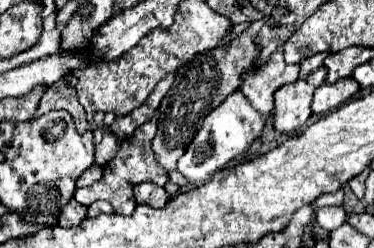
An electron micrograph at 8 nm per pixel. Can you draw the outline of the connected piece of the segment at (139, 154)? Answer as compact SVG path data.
M157 116L151 120L151 122L145 122L141 124L129 138L125 138L121 142L121 148L117 152L117 156L103 166L103 178L87 188L79 188L75 192L75 200L89 206L93 204L95 200L107 200L111 202L111 206L115 208L117 214L131 214L135 210L135 198L133 198L133 188L141 182L153 182L153 184L159 184L163 186L169 178L169 174L155 162L155 154L151 150L151 140L155 136L155 130L157 130Z

